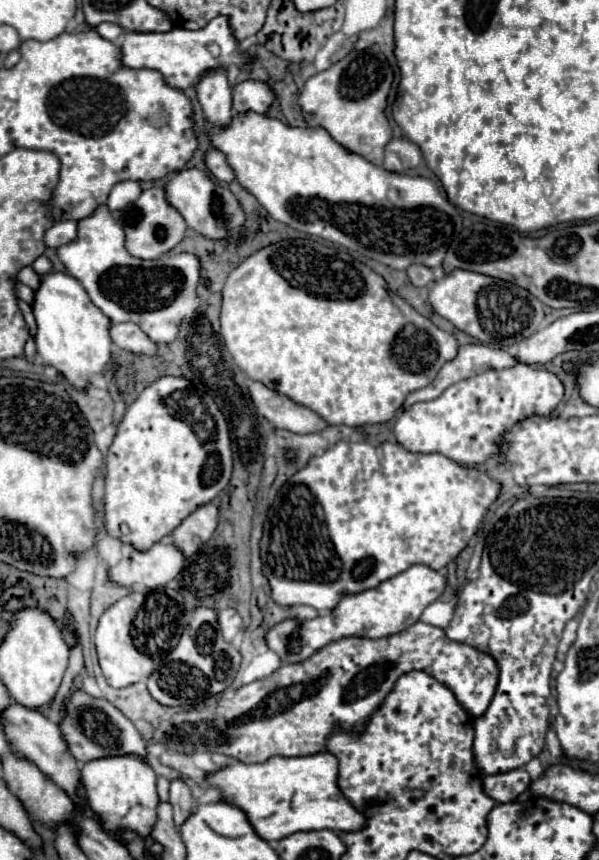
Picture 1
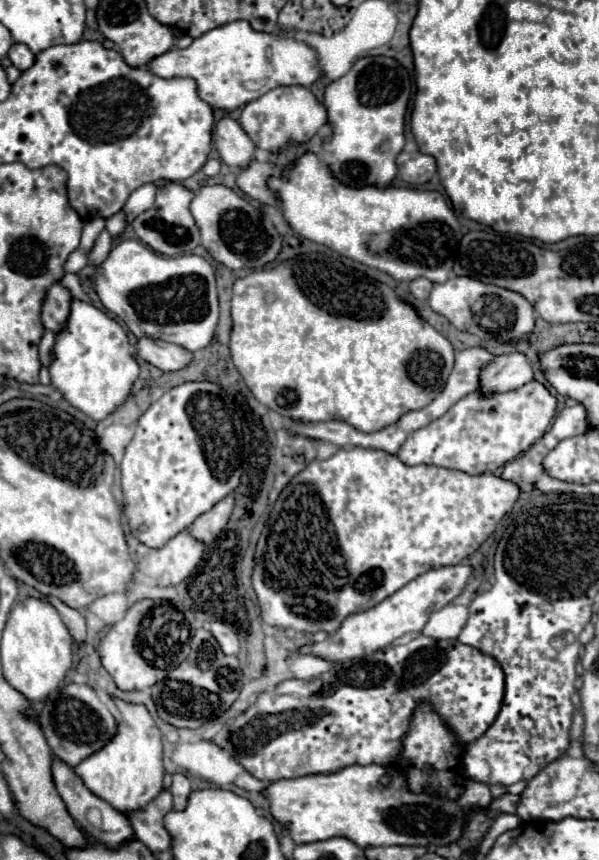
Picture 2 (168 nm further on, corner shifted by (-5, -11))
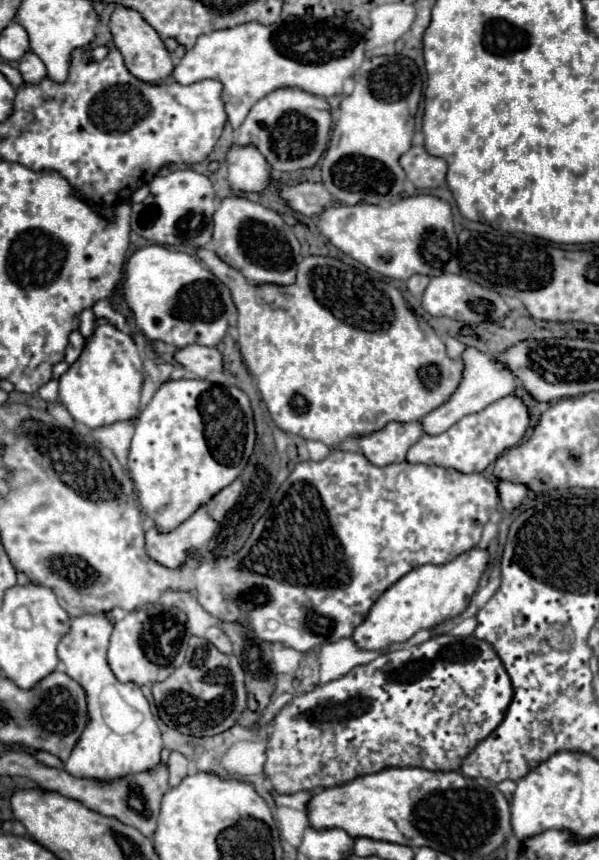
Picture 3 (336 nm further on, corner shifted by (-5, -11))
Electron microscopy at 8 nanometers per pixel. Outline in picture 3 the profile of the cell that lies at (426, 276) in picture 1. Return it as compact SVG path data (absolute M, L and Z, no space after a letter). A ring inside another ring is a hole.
M414 275L406 281L406 287L412 295L422 295L424 287L428 287L428 283L430 283L430 279L426 275Z

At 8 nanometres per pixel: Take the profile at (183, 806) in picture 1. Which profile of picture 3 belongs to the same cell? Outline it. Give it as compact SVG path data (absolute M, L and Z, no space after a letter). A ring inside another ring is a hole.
M172 751L168 771L170 771L170 787L176 787L176 783L180 783L184 775L188 775L188 759L182 753Z

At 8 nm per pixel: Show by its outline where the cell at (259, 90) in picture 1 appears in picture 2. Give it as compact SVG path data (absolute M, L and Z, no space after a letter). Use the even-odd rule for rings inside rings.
M300 85L276 87L266 95L262 95L260 99L244 105L238 123L248 133L248 137L256 143L258 149L276 153L284 149L288 143L310 141L316 135L316 131L326 123L326 109L306 87Z

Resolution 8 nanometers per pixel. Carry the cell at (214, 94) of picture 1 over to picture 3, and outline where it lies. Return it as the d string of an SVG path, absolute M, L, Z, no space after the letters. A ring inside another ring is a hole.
M230 145L226 153L228 181L234 191L264 191L268 187L270 165L256 147Z

